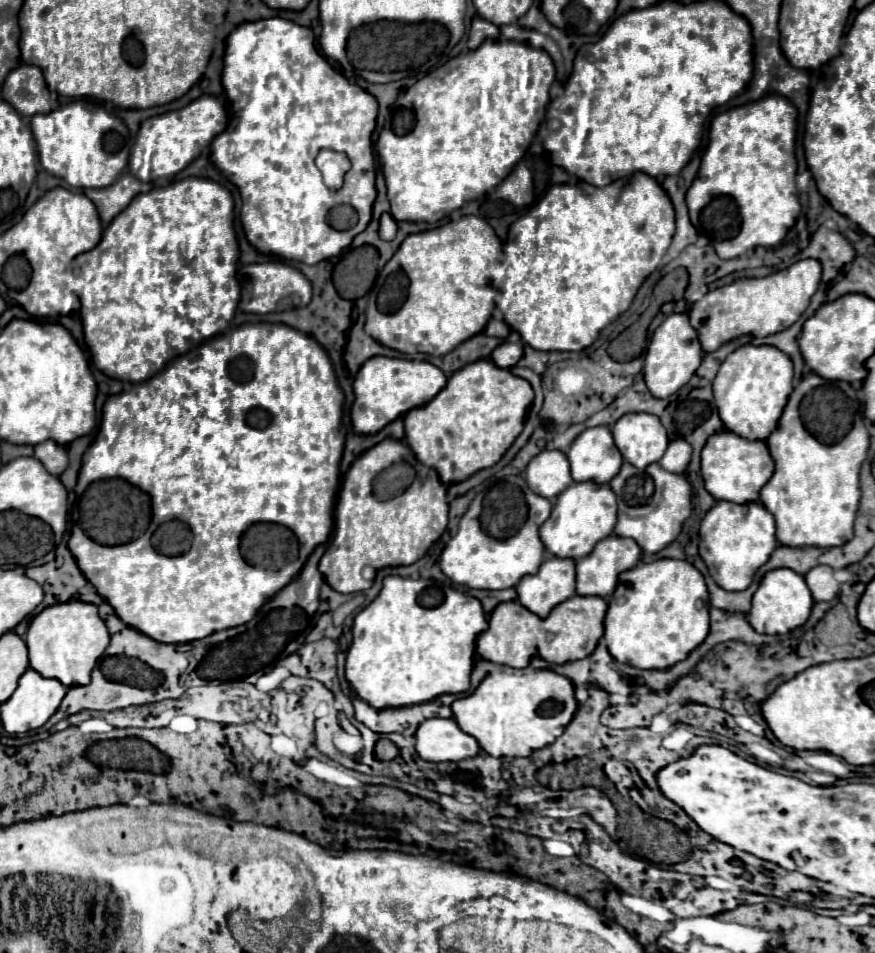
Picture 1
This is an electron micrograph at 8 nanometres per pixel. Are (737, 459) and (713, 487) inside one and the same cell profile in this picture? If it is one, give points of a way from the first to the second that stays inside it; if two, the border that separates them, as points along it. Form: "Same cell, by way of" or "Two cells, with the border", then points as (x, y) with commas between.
Same cell, by way of (730, 477)

